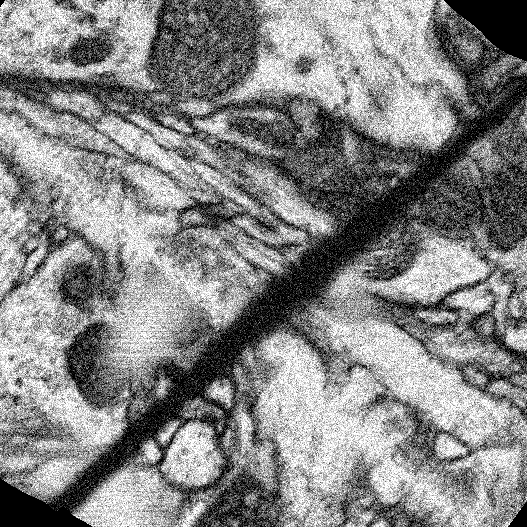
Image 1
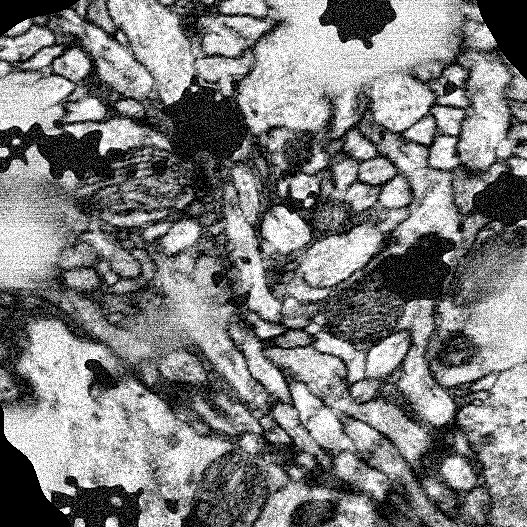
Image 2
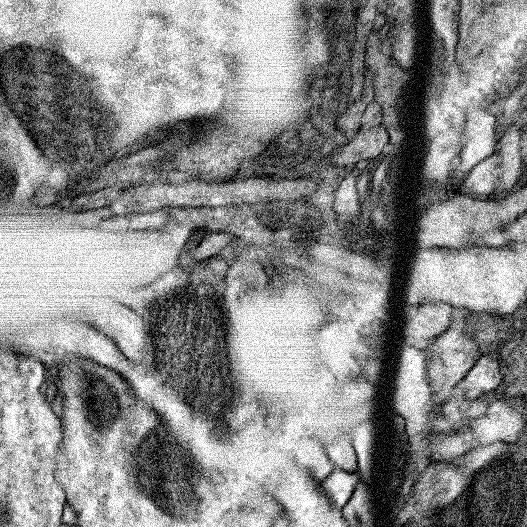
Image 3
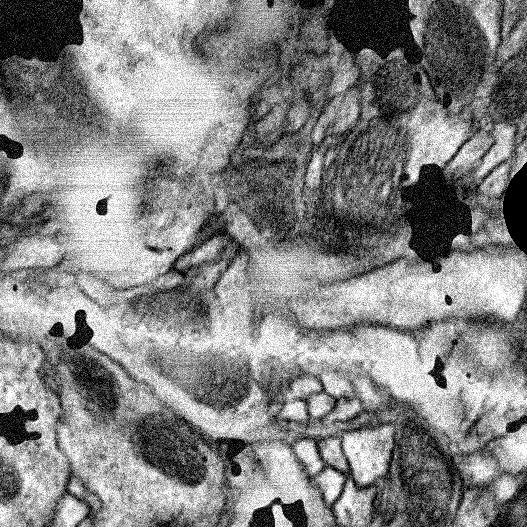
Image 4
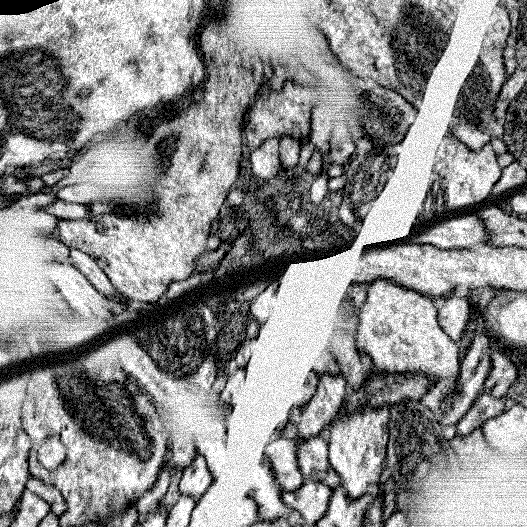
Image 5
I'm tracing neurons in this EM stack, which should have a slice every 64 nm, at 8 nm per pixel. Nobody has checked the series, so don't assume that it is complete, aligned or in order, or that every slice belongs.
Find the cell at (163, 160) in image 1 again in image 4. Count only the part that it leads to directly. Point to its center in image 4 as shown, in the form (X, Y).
(39, 251)

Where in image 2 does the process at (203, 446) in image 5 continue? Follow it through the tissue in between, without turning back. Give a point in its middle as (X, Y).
(486, 119)

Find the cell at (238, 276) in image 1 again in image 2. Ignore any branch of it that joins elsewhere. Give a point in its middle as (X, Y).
(297, 315)

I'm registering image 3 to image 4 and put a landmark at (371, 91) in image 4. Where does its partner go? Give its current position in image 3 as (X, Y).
(395, 115)

